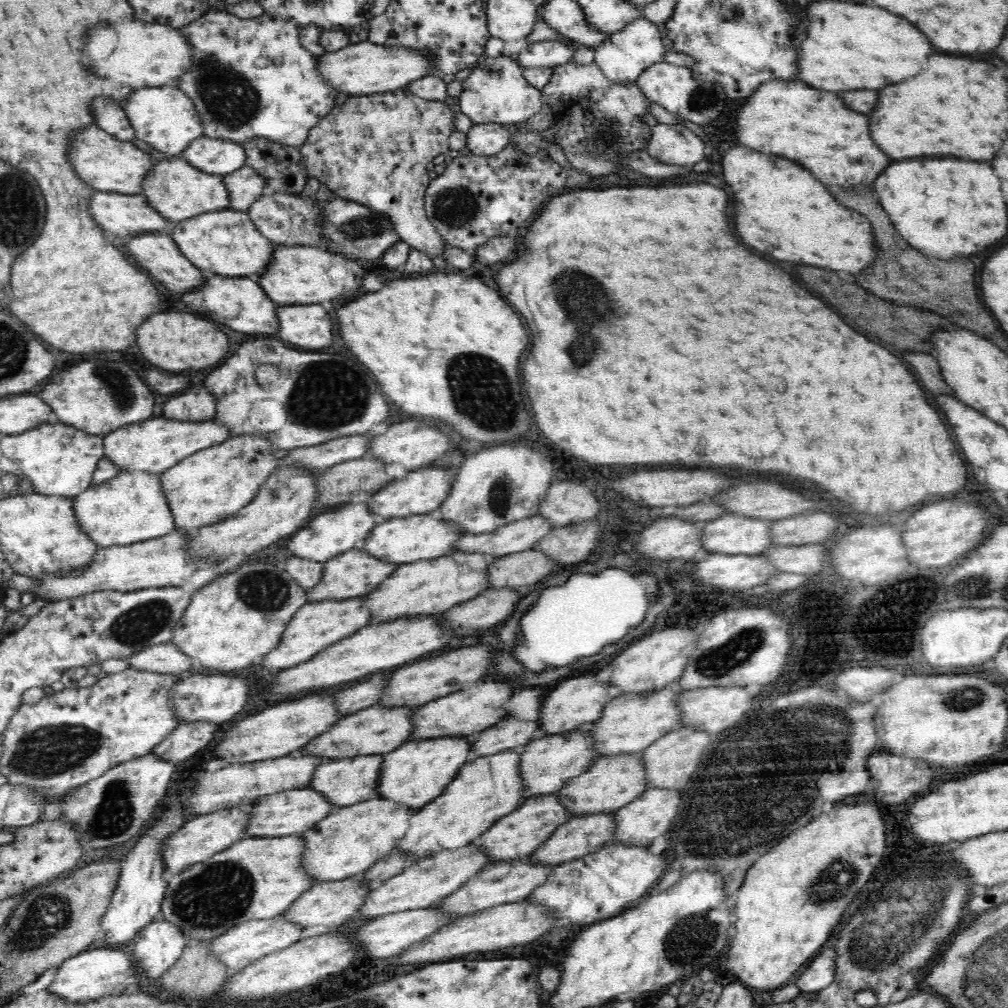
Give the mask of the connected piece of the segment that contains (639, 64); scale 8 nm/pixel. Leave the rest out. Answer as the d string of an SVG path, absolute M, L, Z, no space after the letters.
M645 16L622 30L612 33L598 49L595 49L595 61L602 67L604 74L612 82L637 82L638 77L652 65L664 62L670 47L665 44L658 25Z

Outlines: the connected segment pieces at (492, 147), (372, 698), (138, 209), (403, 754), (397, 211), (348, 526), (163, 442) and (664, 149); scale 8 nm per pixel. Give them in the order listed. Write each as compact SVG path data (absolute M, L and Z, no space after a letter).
M496 122L475 124L468 132L468 148L474 154L498 154L511 143L511 129Z
M380 680L378 684L374 682L364 682L356 688L350 688L350 690L344 690L344 692L338 692L336 698L334 698L333 704L336 704L336 712L338 716L350 716L358 710L364 710L368 706L372 706L380 694L381 686L385 680Z
M98 191L94 195L94 202L92 202L92 215L94 219L102 225L104 230L122 236L124 240L130 236L129 239L139 237L140 235L149 234L167 234L171 235L176 228L176 222L170 220L164 215L158 213L158 210L152 207L150 201L144 195L125 195L118 193L107 193Z
M437 738L431 741L407 740L402 746L384 754L380 766L378 780L378 796L382 800L390 800L396 805L406 806L406 809L418 810L438 794L442 794L444 786L454 780L456 772L464 764L464 756L468 756L469 741L463 738Z
M409 86L384 93L351 95L310 129L306 144L300 147L303 161L311 176L328 186L337 197L362 203L378 213L390 215L402 241L426 253L430 259L442 256L447 261L447 250L452 246L438 233L426 213L426 193L432 182L426 166L440 154L453 154L449 138L457 131L455 118L458 113L458 107L450 108L445 101L422 98L414 94Z
M363 498L341 504L337 506L335 511L324 512L309 518L304 526L287 540L287 554L303 561L324 564L331 558L358 547L375 525L376 523L372 521L372 515L366 510L366 500Z
M155 417L120 427L109 432L102 440L106 461L114 464L118 473L148 473L160 476L171 466L191 454L222 444L228 439L228 431L214 421L186 423Z
M659 123L653 127L650 154L668 164L692 166L704 160L704 142L684 125Z

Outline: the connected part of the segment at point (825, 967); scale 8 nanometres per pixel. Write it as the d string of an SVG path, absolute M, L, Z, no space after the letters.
M816 956L806 972L796 980L795 984L801 991L811 993L824 990L828 986L834 984L838 972L838 964L836 959L828 958L828 956Z

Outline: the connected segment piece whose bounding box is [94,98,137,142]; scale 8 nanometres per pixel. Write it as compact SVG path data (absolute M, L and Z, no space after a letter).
M96 100L94 112L98 118L98 126L113 135L118 140L132 142L137 138L137 130L134 130L131 120L126 112L114 106L110 100Z

